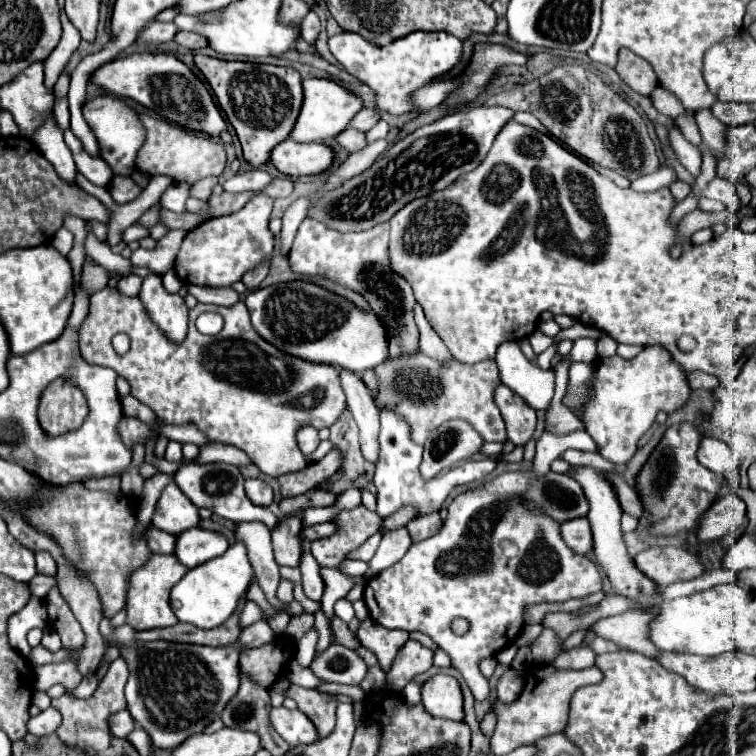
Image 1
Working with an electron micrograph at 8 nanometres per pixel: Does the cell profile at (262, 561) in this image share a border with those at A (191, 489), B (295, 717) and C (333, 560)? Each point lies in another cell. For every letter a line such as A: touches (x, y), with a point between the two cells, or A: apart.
A: touches (257, 521)
B: apart
C: apart

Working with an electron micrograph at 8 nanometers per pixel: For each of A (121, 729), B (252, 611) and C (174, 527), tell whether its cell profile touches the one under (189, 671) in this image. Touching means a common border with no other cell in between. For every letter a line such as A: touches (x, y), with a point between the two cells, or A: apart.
A: touches (131, 716)
B: touches (251, 624)
C: apart

